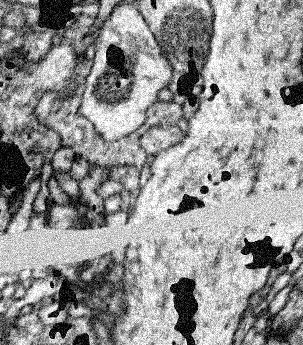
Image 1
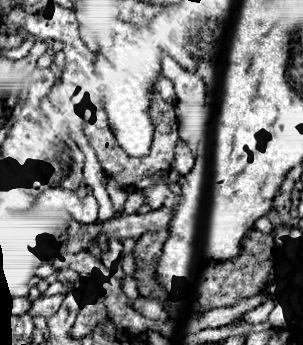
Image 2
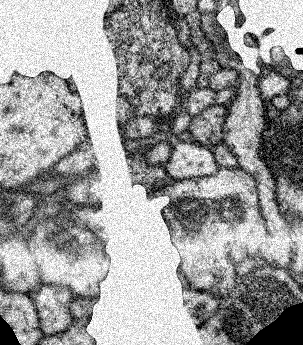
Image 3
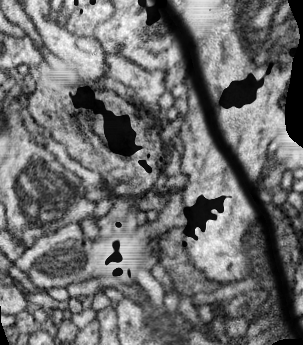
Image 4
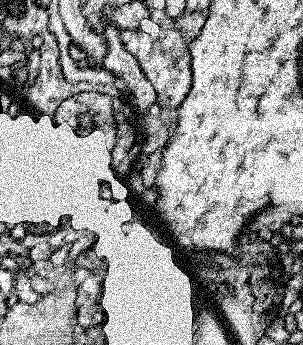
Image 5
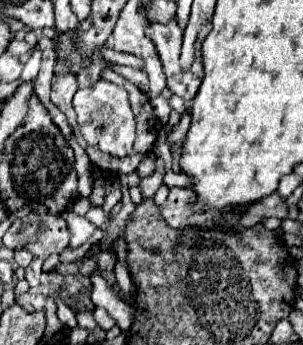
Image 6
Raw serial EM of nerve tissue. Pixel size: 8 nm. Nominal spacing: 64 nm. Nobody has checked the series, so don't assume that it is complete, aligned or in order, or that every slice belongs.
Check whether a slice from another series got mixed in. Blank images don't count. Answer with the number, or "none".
3

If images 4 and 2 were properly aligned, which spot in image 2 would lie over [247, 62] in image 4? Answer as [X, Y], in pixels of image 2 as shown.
[285, 83]

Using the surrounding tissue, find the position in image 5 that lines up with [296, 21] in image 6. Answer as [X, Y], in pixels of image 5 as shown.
[289, 26]

